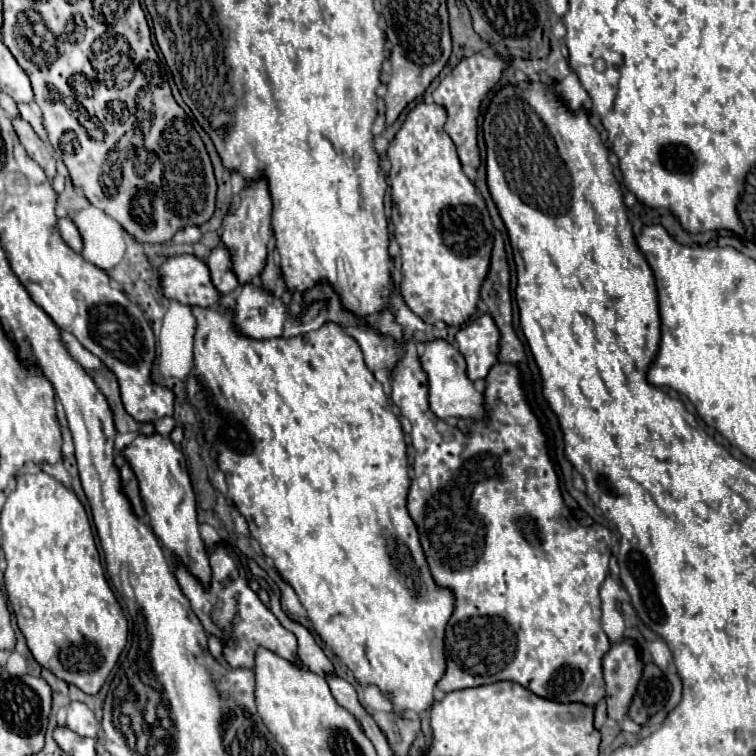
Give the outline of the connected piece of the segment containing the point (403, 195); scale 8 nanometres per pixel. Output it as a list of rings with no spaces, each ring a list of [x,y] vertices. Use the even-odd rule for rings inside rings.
[[[418,103],[408,115],[406,115],[406,121],[402,123],[400,131],[394,135],[394,139],[390,141],[388,145],[388,151],[386,151],[386,157],[390,161],[390,171],[388,171],[388,183],[390,183],[390,193],[392,193],[392,201],[396,203],[396,211],[394,211],[394,239],[398,241],[400,245],[400,257],[402,257],[402,281],[400,281],[400,293],[406,301],[406,305],[424,321],[424,323],[438,323],[438,321],[444,321],[446,325],[462,325],[466,323],[472,313],[476,311],[476,303],[480,299],[480,285],[488,273],[488,265],[490,265],[490,251],[492,251],[492,241],[494,241],[494,225],[490,221],[490,215],[488,215],[488,209],[486,209],[486,203],[484,199],[480,197],[480,193],[476,191],[474,183],[464,175],[462,171],[462,165],[460,165],[460,159],[456,155],[456,147],[452,143],[452,139],[448,137],[448,133],[444,133],[444,121],[446,121],[446,113],[444,113],[444,107],[436,105],[436,103]]]

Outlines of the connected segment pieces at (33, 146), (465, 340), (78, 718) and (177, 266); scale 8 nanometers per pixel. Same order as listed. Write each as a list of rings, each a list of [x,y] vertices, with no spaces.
[[[12,119],[14,123],[14,129],[22,141],[22,145],[26,147],[28,155],[46,171],[46,175],[52,179],[56,175],[56,165],[54,165],[54,159],[52,155],[46,151],[44,147],[44,141],[34,133],[34,129],[30,127],[30,123],[26,123],[24,119]]]
[[[484,313],[478,319],[470,321],[456,333],[456,343],[466,359],[468,379],[484,379],[490,367],[496,363],[498,355],[500,331],[494,319],[488,313]]]
[[[78,701],[68,705],[66,727],[76,731],[78,735],[84,735],[84,737],[96,737],[98,729],[100,729],[94,713],[84,703],[78,703]]]
[[[194,255],[170,257],[158,267],[158,273],[164,277],[164,295],[180,301],[182,305],[212,307],[222,297],[212,285],[208,265]]]

